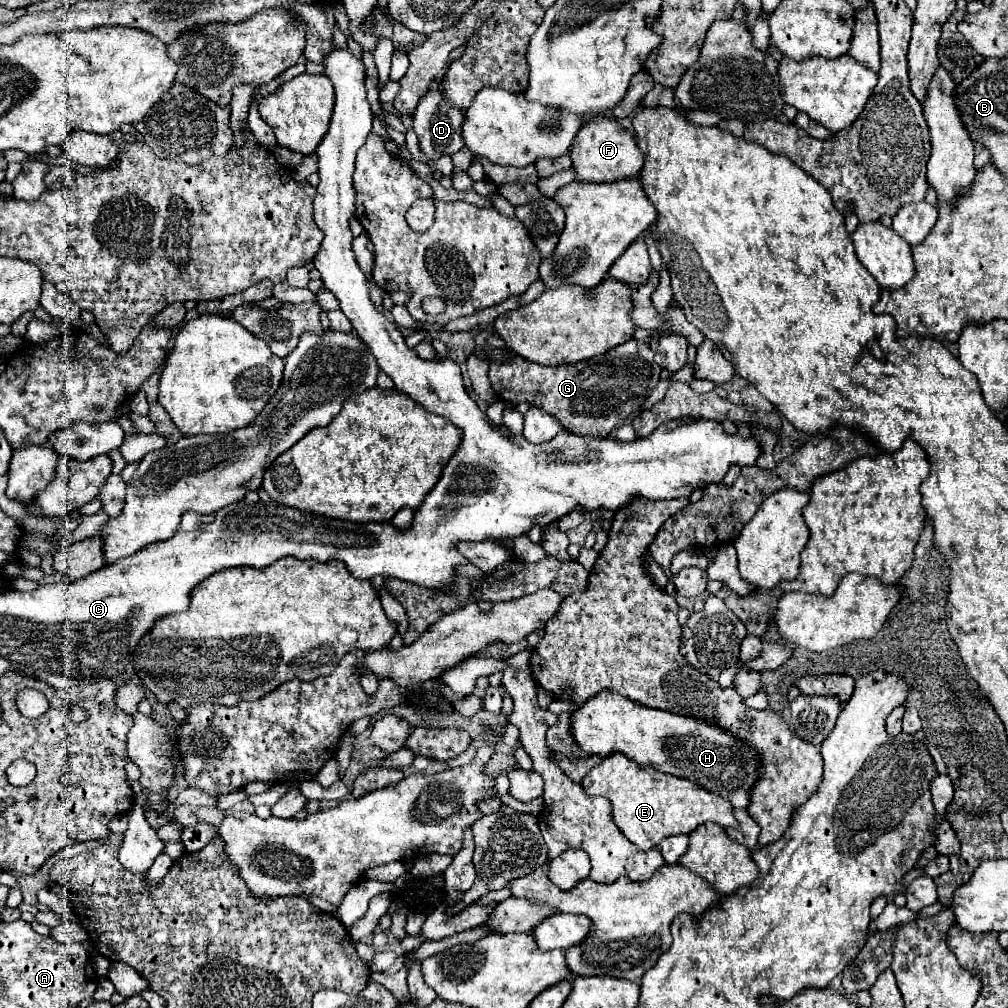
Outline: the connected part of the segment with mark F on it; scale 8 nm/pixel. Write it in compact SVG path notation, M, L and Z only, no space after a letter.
M594 115L586 121L576 139L570 145L570 157L578 179L592 181L592 183L606 183L606 181L620 181L628 177L636 177L644 165L644 157L638 149L636 137L624 129L616 119L606 115Z

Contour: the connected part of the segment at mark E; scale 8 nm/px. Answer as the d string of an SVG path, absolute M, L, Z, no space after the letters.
M612 753L604 757L602 763L596 765L584 777L582 787L588 795L606 797L612 803L614 823L640 851L648 851L656 847L664 837L676 833L690 833L698 825L704 825L708 821L718 823L724 829L738 827L738 821L734 817L734 807L728 805L724 797L710 793L704 787L698 787L688 779L666 775L652 767L642 767L620 753Z

